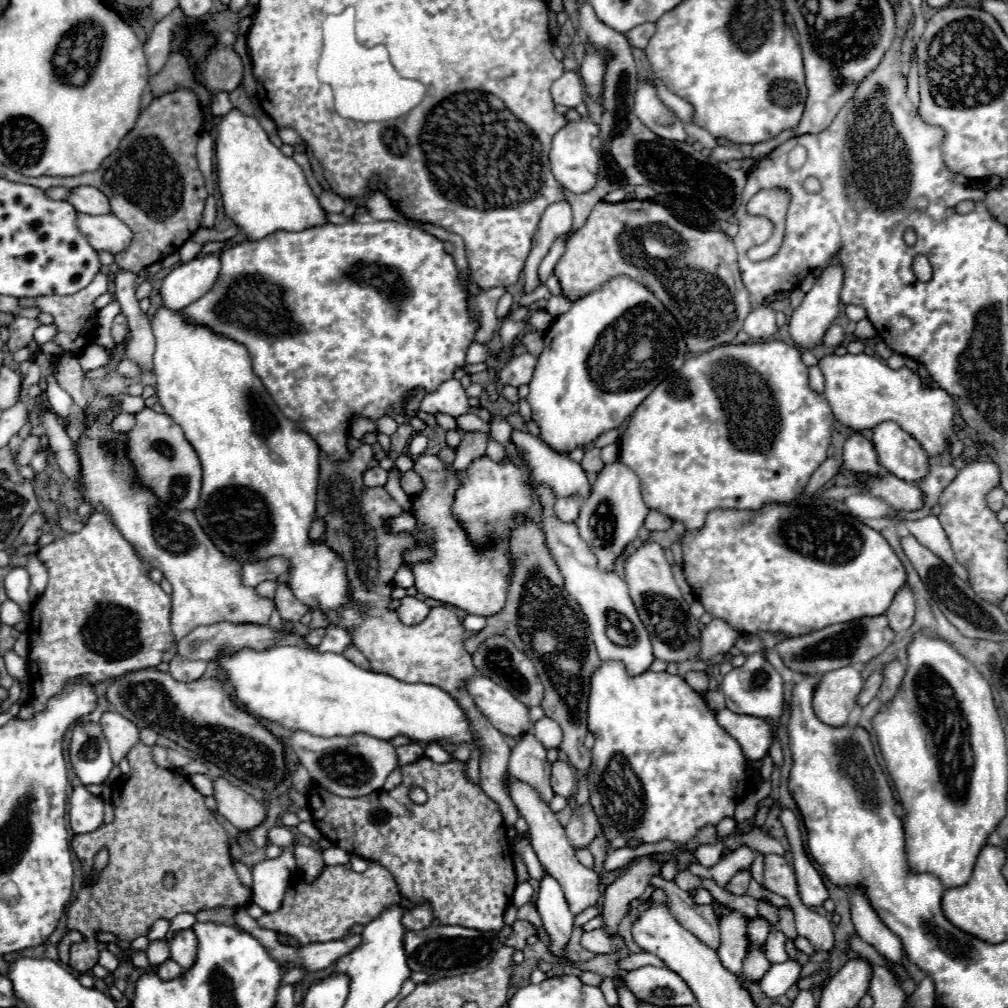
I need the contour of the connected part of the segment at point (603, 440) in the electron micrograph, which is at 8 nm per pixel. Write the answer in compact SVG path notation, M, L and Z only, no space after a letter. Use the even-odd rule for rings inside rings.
M612 429L612 431L602 433L602 435L594 441L594 445L596 445L598 449L602 449L602 447L606 447L606 445L610 445L610 443L616 443L618 439L620 439L620 431L618 431L618 429Z

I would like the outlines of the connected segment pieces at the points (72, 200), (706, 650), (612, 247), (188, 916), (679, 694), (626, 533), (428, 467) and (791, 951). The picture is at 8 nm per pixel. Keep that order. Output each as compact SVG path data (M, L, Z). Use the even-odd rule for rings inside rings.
M74 187L70 189L70 195L66 199L76 211L88 213L88 215L104 215L110 213L110 203L104 193L100 193L96 187Z
M714 619L700 631L700 661L710 661L716 655L724 655L732 649L740 633L726 621Z
M632 199L620 203L606 203L606 201L596 203L586 223L568 241L568 249L564 257L558 261L554 275L562 285L562 293L570 301L576 301L588 295L590 291L600 289L612 277L618 275L632 277L634 281L646 285L664 303L664 307L676 317L686 347L692 353L710 351L718 345L730 343L736 337L736 333L742 329L744 319L752 309L750 295L740 279L740 271L736 263L736 247L732 239L724 231L692 229L682 221L678 221L664 205L654 201Z
M180 913L180 915L176 915L176 917L172 919L172 927L170 927L166 939L170 939L172 933L176 933L176 931L180 931L180 929L190 929L194 923L196 923L196 917L194 917L192 913Z
M602 661L600 667L596 669L596 673L592 673L592 685L590 685L590 695L588 695L588 729L596 737L596 743L592 747L592 767L590 767L588 777L598 777L598 779L590 779L590 803L598 815L598 821L604 827L604 835L612 843L612 847L638 847L640 843L650 843L650 841L660 841L660 839L672 839L674 843L684 845L688 839L692 839L696 835L696 831L700 827L718 825L724 817L734 815L736 799L740 799L740 795L744 795L744 791L748 791L748 787L750 787L748 775L746 775L746 757L742 755L738 741L728 737L728 733L724 733L724 729L720 729L720 725L716 723L716 717L708 709L706 701L696 691L692 691L690 685L678 675L670 675L666 671L664 673L644 671L640 675L632 677L624 669L622 661Z
M614 461L614 463L604 465L604 469L598 473L598 479L592 483L592 493L590 493L588 499L584 501L576 525L578 525L580 535L584 537L584 541L590 545L592 553L598 557L600 567L612 571L616 557L618 557L618 555L622 553L622 549L638 535L638 529L642 527L646 515L648 515L648 507L644 505L642 495L640 495L640 479L636 477L636 473L632 473L632 469L628 469L628 465L624 465L624 463L620 463L620 461ZM602 501L606 501L606 503L610 505L610 513L614 515L614 531L612 531L610 541L606 541L606 545L600 541L600 537L598 537L596 531L594 531L594 527L590 525L590 517L594 515L598 503L602 503Z
M422 453L414 459L414 471L420 475L424 483L424 491L412 497L411 512L416 517L416 533L422 543L434 541L432 561L418 561L410 569L414 573L414 587L418 593L432 597L440 603L454 605L474 615L494 615L504 607L508 581L510 581L510 553L506 545L494 545L488 551L476 551L468 541L464 529L450 515L450 505L454 501L454 491L458 487L456 471L446 469L446 463L436 455Z
M794 939L786 941L786 953L788 959L784 963L772 963L770 969L766 971L766 975L760 979L760 991L768 997L768 999L776 999L780 995L784 995L798 979L800 979L800 963L798 963L798 949L794 945Z

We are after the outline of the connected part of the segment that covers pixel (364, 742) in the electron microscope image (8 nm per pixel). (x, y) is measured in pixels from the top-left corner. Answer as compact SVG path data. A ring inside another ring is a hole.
M294 731L288 737L288 745L298 755L300 763L306 763L310 777L340 797L362 797L382 789L386 777L398 765L396 749L388 741L376 737L314 737L304 731Z

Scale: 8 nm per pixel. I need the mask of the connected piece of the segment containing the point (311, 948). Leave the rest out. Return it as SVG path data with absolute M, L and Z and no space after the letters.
M244 907L236 909L234 921L236 921L238 927L246 929L250 935L260 939L264 943L264 947L272 953L274 959L278 959L282 963L288 963L292 967L294 965L306 967L308 971L326 969L330 965L334 965L340 957L344 957L344 953L350 953L352 949L356 949L356 945L360 945L360 935L348 935L344 939L326 941L326 943L310 943L310 945L304 945L300 949L294 949L294 947L282 945L276 939L274 931L258 927L256 919L252 919Z

